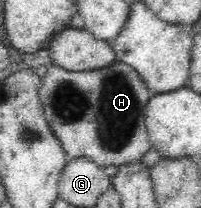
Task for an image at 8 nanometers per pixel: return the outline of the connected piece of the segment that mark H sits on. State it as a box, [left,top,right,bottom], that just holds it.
[38,61,151,167]

